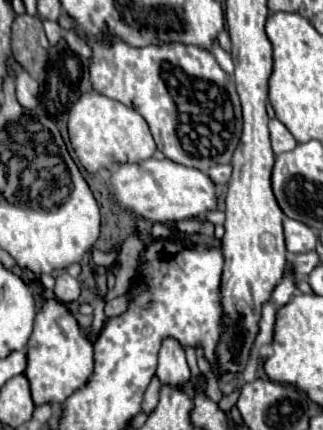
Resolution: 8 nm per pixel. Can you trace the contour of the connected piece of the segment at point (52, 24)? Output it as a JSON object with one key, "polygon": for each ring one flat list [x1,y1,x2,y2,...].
{"polygon":[[44,21,44,31,48,35,50,45,56,45,62,39,62,27,56,21]]}

